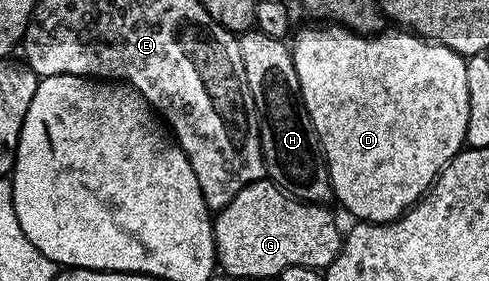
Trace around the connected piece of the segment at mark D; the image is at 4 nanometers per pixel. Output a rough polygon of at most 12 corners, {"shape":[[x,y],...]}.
{"shape":[[305,27],[329,183],[391,223],[466,146],[466,56]]}

